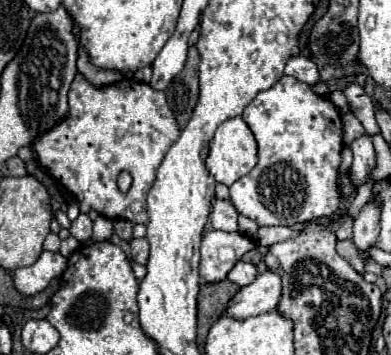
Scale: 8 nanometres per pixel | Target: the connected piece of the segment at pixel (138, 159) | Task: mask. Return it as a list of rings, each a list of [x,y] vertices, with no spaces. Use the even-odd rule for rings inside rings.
[[[77,73],[69,89],[67,117],[41,135],[33,143],[33,149],[39,165],[77,197],[81,213],[95,209],[109,219],[127,219],[147,225],[147,191],[155,181],[157,167],[179,133],[179,123],[163,91],[155,91],[147,83],[131,77],[123,77],[113,85],[95,87]],[[121,171],[129,171],[133,177],[129,193],[119,193],[117,189],[117,175]],[[135,203],[141,203],[141,211],[137,213],[133,211]]]

